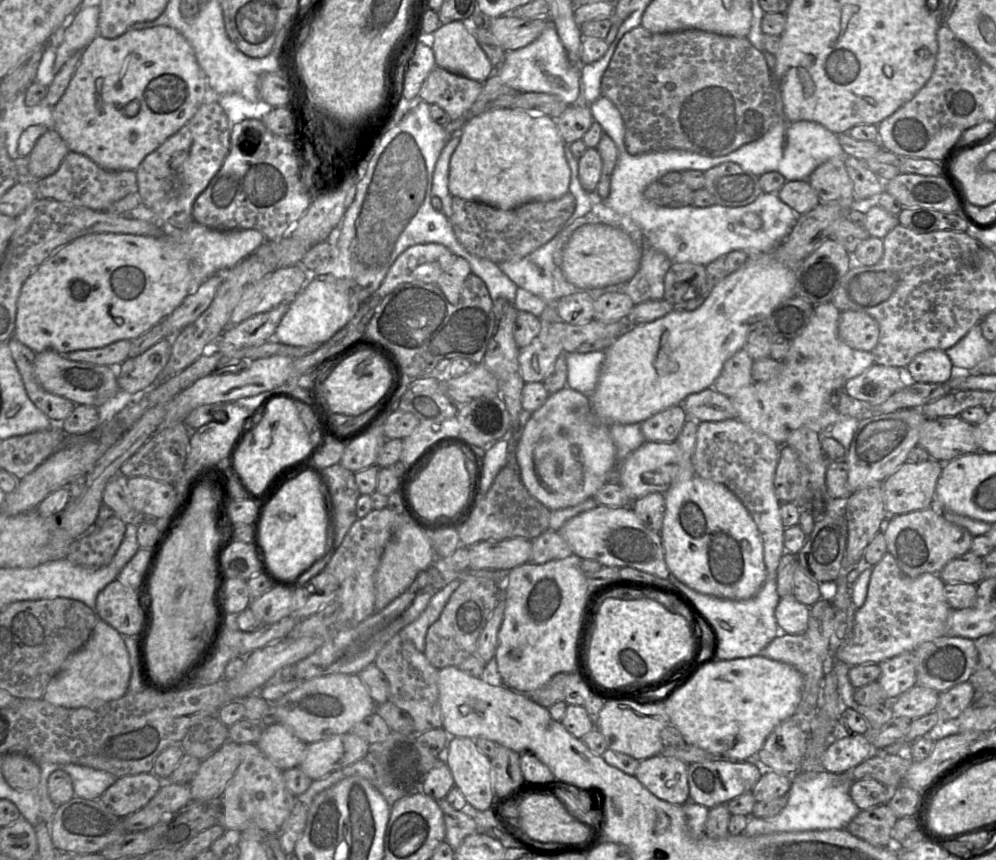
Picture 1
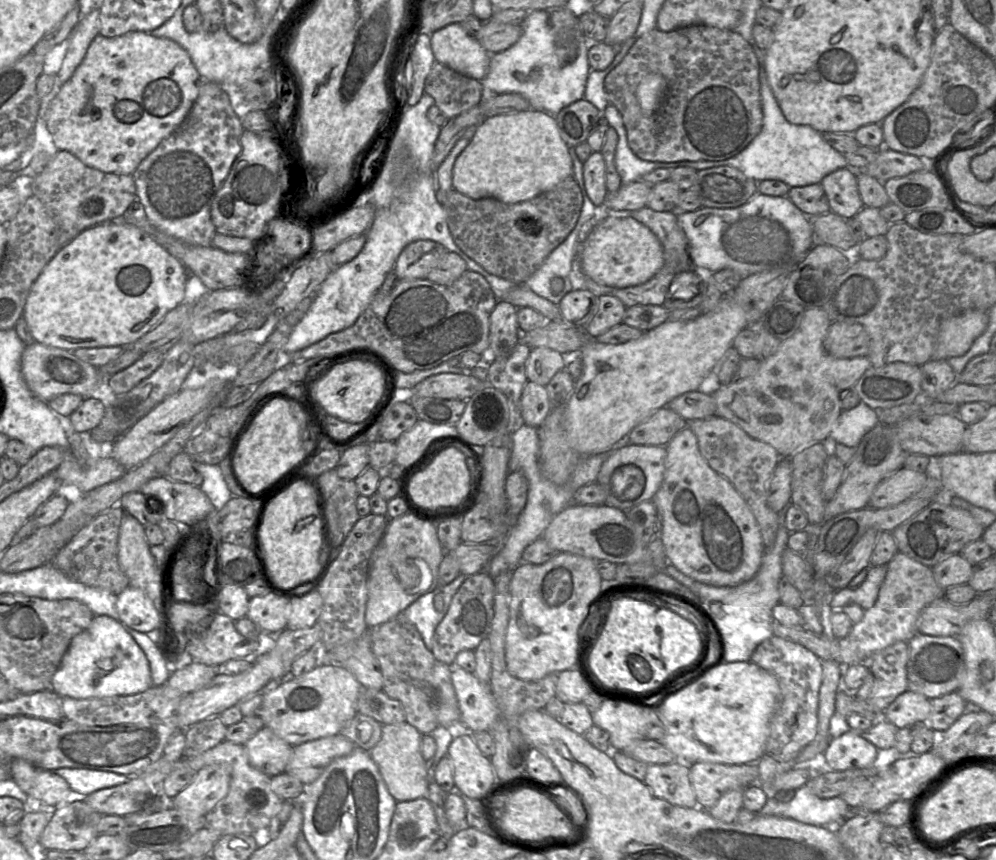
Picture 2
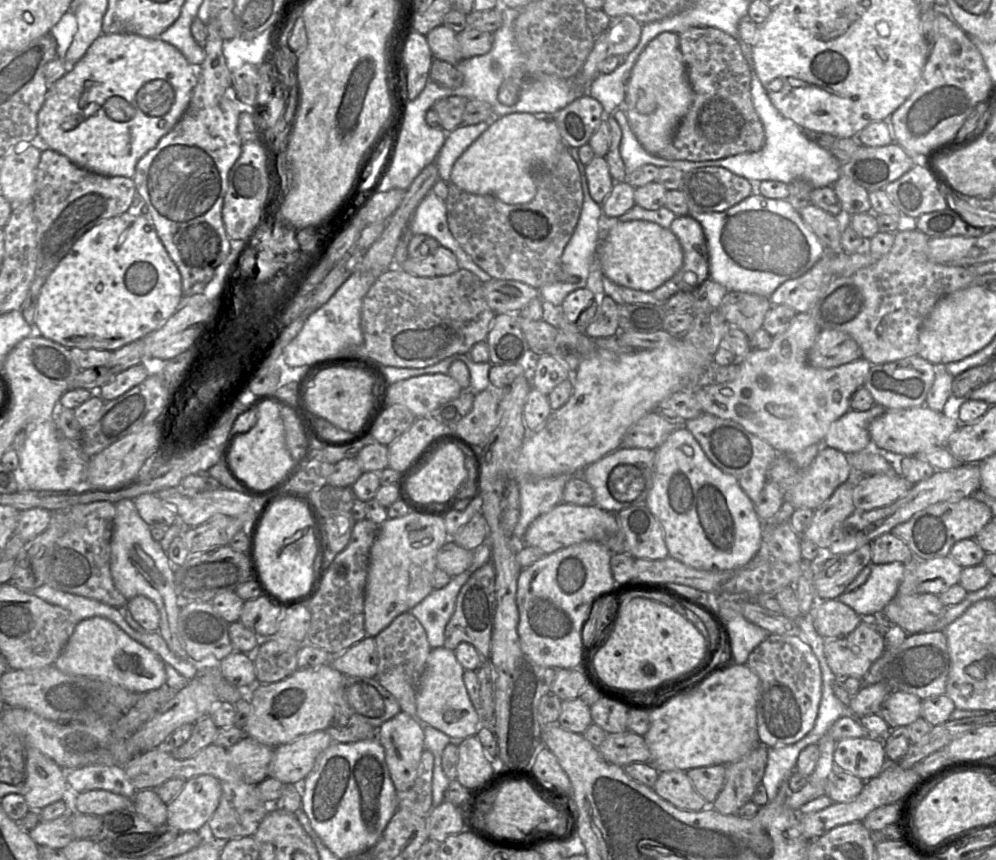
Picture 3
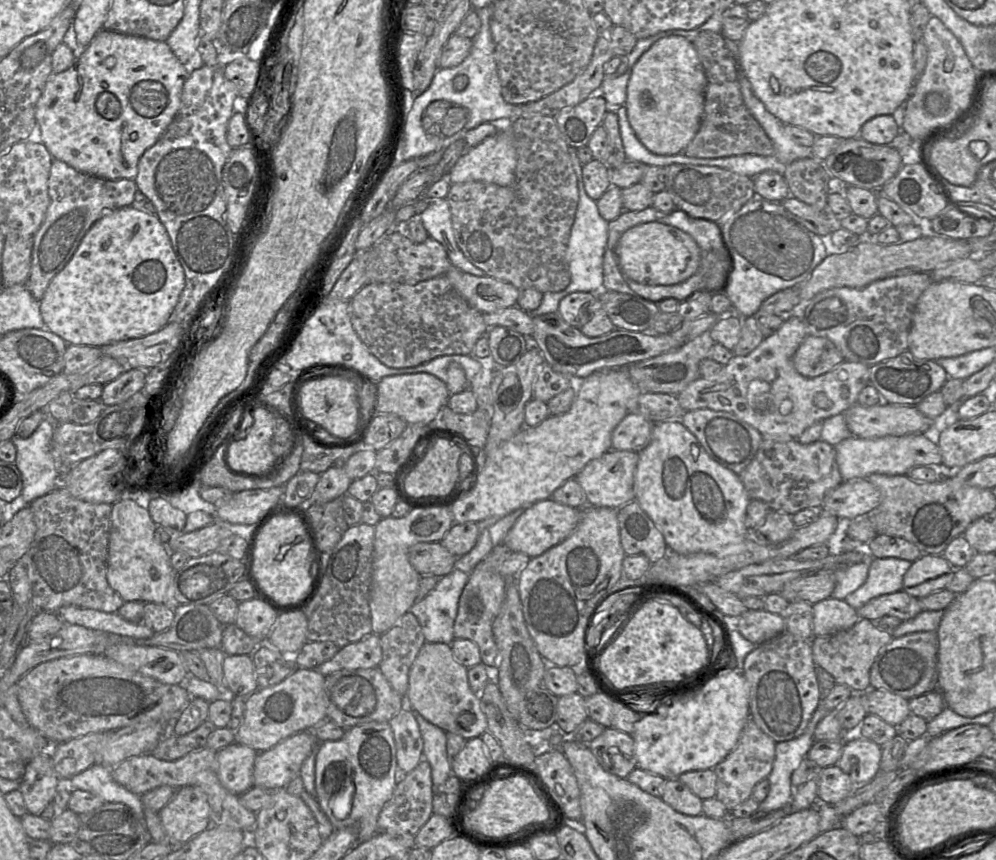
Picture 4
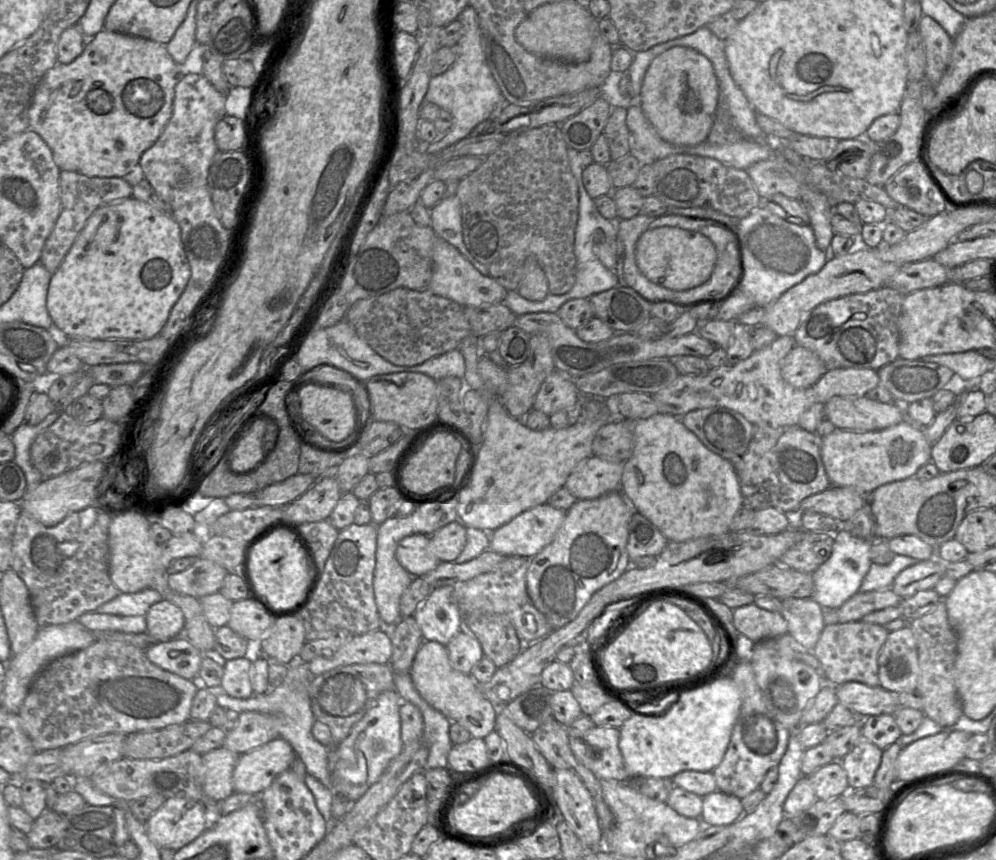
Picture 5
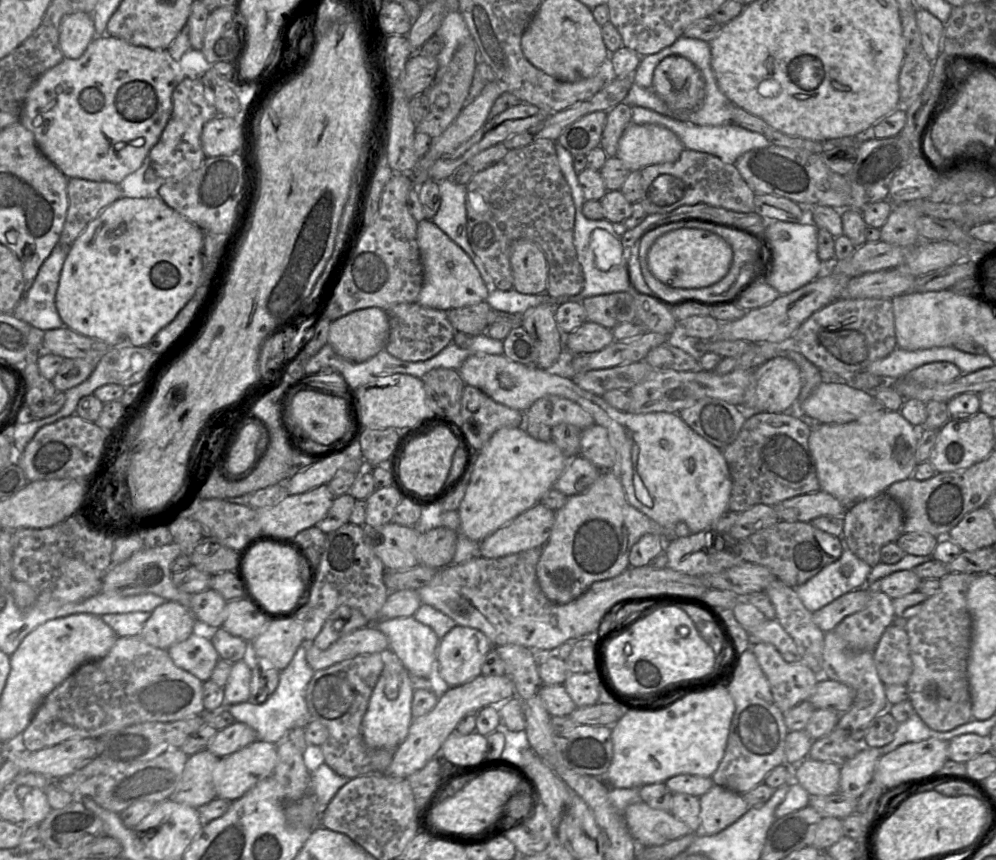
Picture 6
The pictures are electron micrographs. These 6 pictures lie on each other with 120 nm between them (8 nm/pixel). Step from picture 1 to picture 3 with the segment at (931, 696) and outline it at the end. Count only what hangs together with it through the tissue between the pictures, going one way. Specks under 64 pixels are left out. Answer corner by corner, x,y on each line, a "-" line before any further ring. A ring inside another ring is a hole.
892,691
881,704
878,714
890,729
906,727
921,717
921,702
915,695

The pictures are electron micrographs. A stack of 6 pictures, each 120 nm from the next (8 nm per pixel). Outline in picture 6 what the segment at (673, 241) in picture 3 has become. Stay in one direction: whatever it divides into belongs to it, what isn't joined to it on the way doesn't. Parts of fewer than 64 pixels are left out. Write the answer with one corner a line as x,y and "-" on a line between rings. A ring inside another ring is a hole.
696,228
669,231
653,243
647,255
650,272
672,288
704,288
720,281
728,273
733,261
732,247
721,236

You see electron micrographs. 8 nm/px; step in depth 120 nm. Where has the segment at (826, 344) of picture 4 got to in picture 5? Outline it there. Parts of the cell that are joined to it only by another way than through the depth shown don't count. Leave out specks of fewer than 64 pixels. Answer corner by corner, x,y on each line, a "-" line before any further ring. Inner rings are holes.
795,345
786,355
781,367
783,379
796,388
808,388
826,372
823,361
811,350

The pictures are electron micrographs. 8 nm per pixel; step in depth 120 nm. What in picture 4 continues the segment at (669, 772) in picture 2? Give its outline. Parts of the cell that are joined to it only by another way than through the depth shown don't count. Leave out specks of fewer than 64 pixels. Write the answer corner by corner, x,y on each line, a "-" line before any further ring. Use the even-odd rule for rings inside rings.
677,778
666,779
660,798
679,813
688,816
702,814
703,800

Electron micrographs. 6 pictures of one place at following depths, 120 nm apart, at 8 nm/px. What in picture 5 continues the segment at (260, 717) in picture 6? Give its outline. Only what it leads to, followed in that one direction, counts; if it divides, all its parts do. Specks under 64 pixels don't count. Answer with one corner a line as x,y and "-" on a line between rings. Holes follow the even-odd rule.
295,660
287,664
288,673
284,682
269,695
253,695
248,699
233,698
227,695
219,686
209,688
216,695
217,705
225,710
234,710
238,713
253,711
263,714
270,714
280,719
279,737
286,740
293,748
296,755
304,762
306,772
319,780
327,788
332,787
332,774
328,769
328,750
319,743
312,735
312,726
316,720
310,705
309,686
313,675
308,670
308,663
302,660

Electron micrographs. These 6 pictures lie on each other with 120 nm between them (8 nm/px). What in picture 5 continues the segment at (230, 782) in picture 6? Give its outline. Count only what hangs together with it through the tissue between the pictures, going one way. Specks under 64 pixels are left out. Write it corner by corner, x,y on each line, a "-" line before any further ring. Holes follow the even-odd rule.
281,737
240,755
232,776
234,791
260,796
279,774
291,768
294,759
292,746

